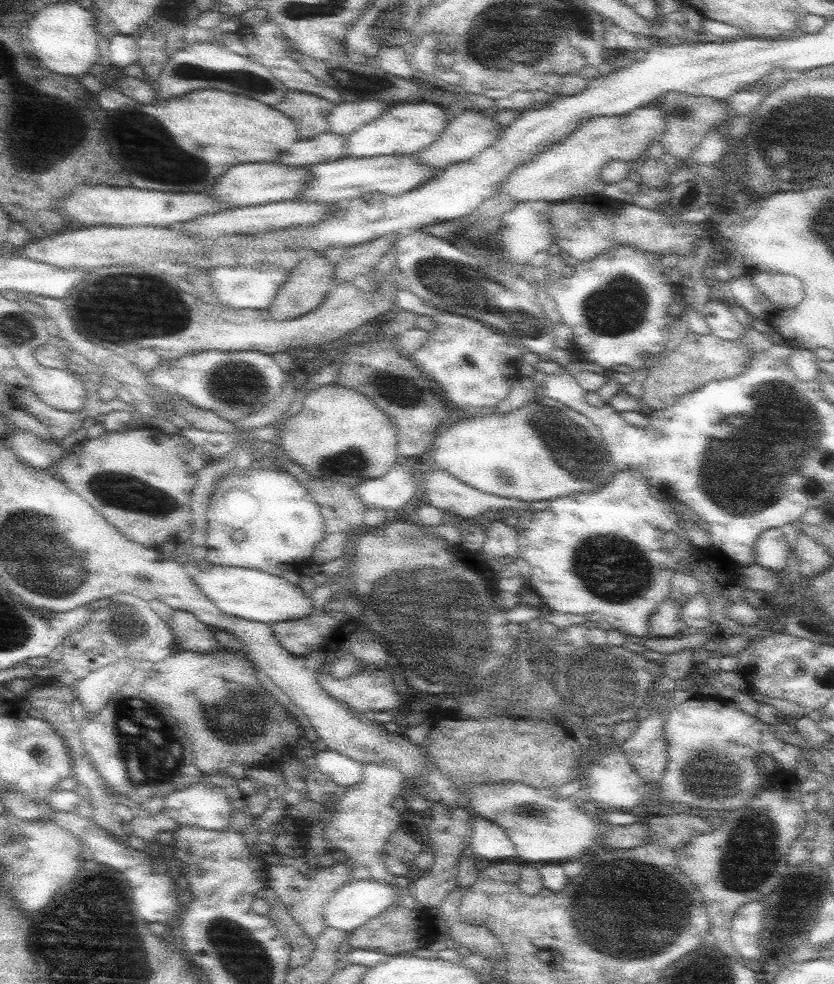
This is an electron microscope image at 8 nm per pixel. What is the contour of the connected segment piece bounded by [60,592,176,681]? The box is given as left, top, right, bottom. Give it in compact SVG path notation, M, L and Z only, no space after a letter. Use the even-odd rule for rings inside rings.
M118 594L111 603L91 614L89 621L74 634L68 635L63 642L61 667L76 676L76 681L86 678L87 674L104 666L132 658L134 662L152 660L160 662L175 652L175 634L169 625L140 596Z

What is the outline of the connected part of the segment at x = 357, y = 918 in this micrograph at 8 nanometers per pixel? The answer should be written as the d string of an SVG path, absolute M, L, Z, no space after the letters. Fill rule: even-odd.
M372 879L349 881L337 889L326 905L326 927L352 932L393 906L395 898L396 889L389 882Z

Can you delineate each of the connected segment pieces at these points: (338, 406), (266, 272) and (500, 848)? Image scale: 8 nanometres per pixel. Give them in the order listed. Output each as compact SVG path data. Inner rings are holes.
M326 385L305 395L303 407L286 422L278 443L290 462L299 464L310 476L345 482L355 488L368 478L383 477L401 459L398 446L398 429L392 419L378 408L364 393L353 388Z
M270 263L255 264L254 266L236 266L234 268L216 267L210 272L212 275L212 290L216 298L232 308L268 308L275 301L280 288L289 277L289 271L281 266Z
M481 816L473 817L470 843L481 860L510 860L517 856L506 830Z

